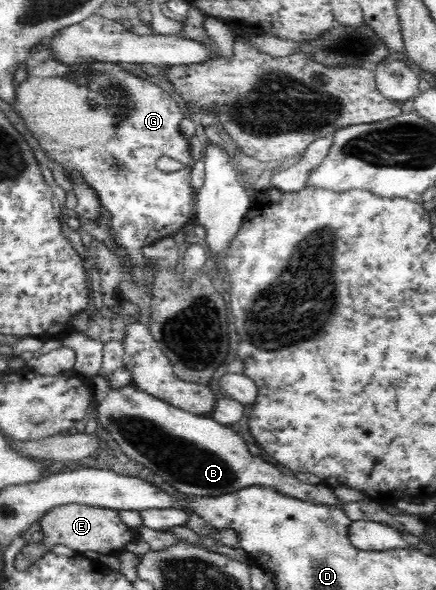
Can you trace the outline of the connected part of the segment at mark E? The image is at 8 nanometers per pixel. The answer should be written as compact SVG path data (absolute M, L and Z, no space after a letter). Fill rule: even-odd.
M68 504L50 509L39 522L45 536L42 544L48 548L60 544L82 553L94 550L100 554L120 555L125 550L123 546L139 540L136 531L120 519L116 509Z

